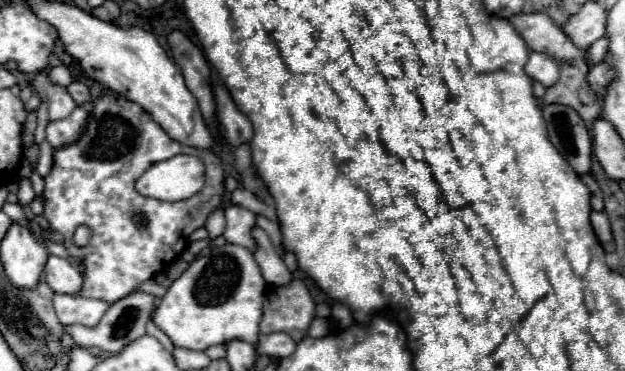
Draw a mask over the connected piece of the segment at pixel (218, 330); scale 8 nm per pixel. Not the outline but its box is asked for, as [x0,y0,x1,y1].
[153,244,265,350]

